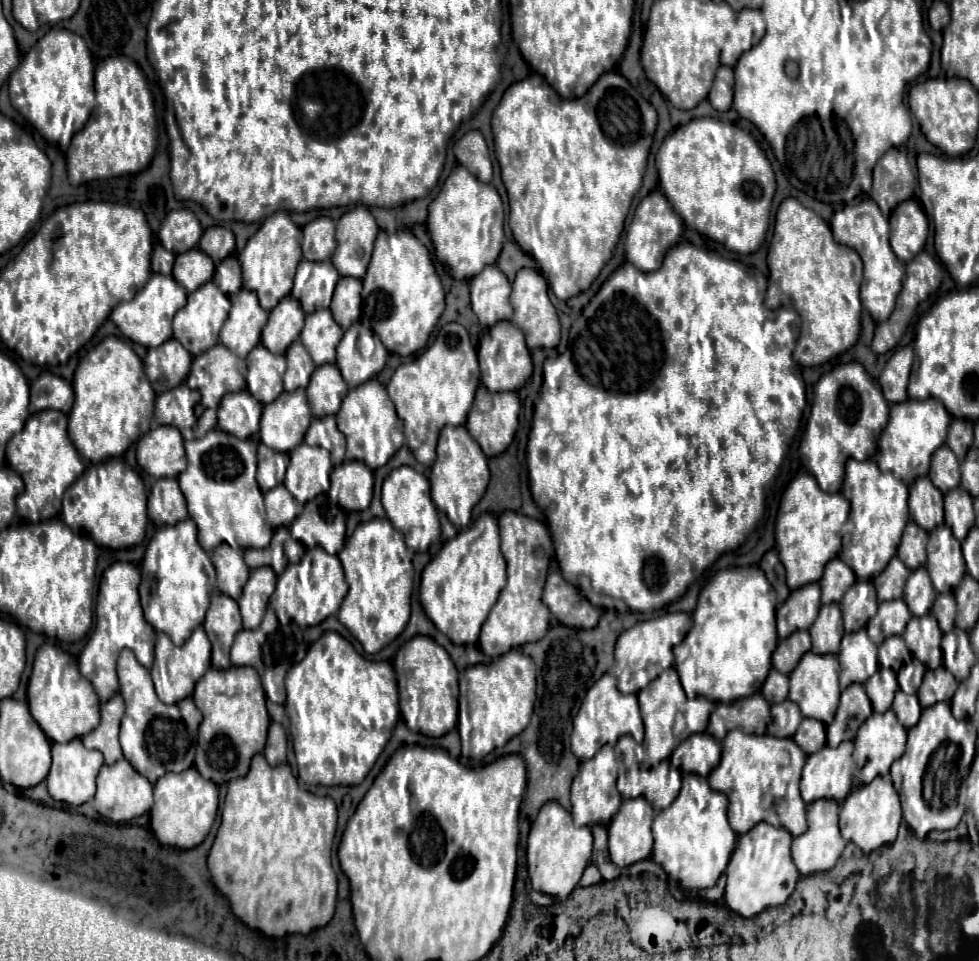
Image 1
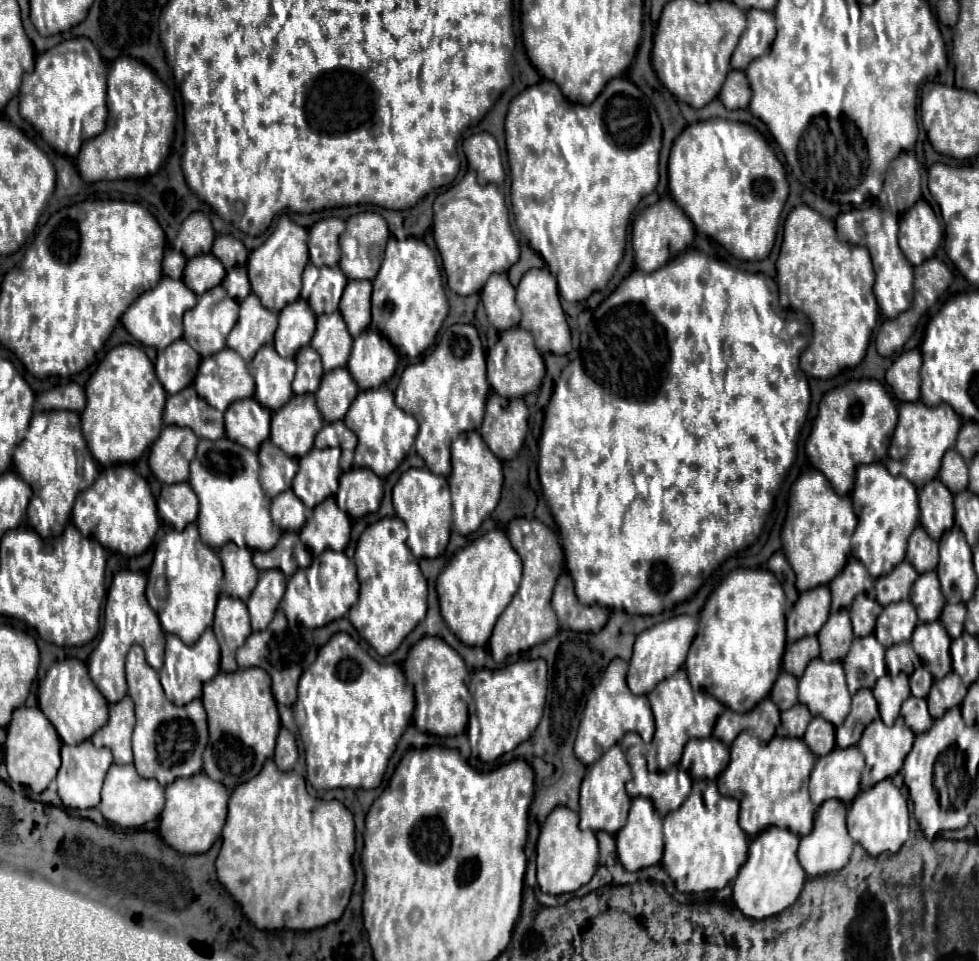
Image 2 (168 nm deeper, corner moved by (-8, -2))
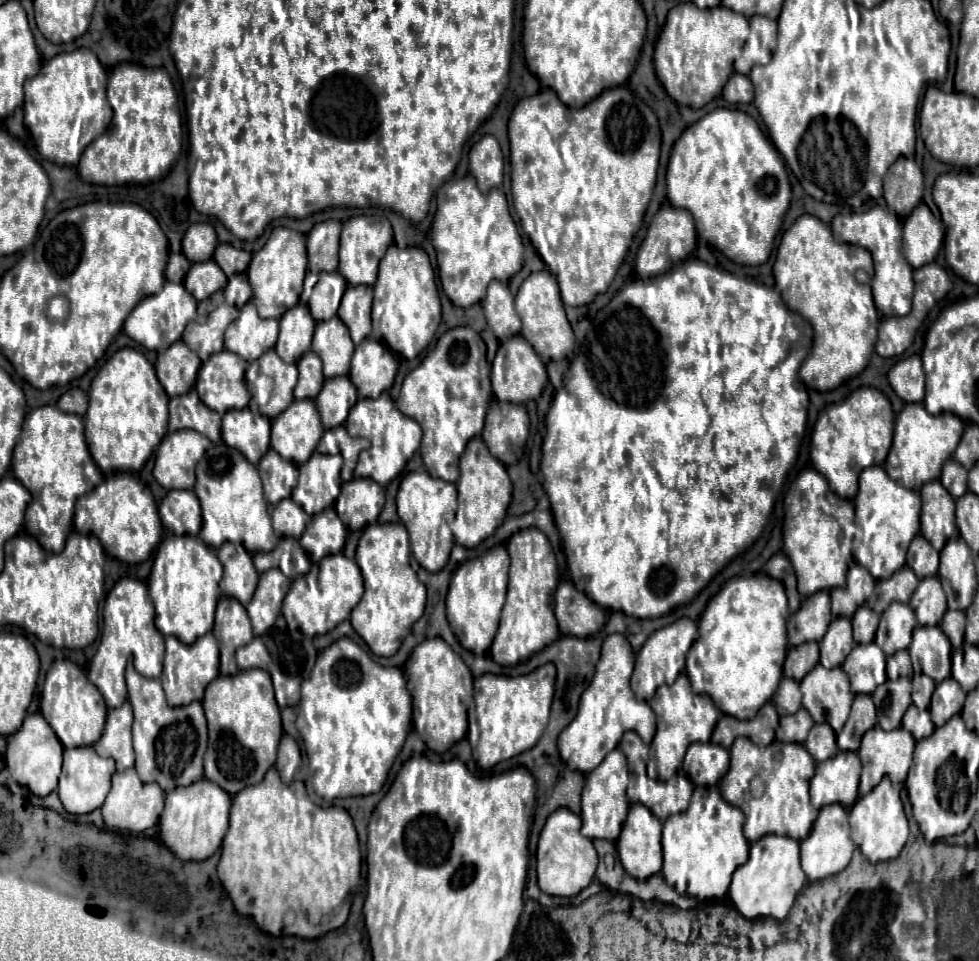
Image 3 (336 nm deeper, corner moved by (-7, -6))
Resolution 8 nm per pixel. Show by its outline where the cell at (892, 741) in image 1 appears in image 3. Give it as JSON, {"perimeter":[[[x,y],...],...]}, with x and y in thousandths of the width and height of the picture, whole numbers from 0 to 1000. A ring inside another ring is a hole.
{"perimeter":[[[898,757],[888,759],[882,765],[879,777],[877,777],[877,790],[882,794],[882,804],[879,804],[879,817],[877,817],[877,825],[886,827],[894,817],[898,817],[898,813],[902,809],[908,809],[912,817],[920,817],[926,809],[926,802],[931,798],[931,788],[933,788],[933,779],[935,779],[935,769],[931,767],[931,763],[926,763],[922,757],[912,759],[912,761],[902,761]]]}

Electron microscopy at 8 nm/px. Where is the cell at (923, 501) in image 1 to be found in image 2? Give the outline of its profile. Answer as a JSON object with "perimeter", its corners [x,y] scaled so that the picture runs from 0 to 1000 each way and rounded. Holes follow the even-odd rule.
{"perimeter":[[[952,498],[940,509],[940,546],[956,559],[962,559],[974,544],[974,515],[960,498]]]}

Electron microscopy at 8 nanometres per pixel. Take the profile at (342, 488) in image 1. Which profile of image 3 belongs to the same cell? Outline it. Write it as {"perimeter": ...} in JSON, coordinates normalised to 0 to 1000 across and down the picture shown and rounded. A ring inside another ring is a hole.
{"perimeter":[[[363,496],[349,504],[342,531],[355,550],[365,553],[385,542],[391,523],[393,513],[387,503],[375,496]]]}

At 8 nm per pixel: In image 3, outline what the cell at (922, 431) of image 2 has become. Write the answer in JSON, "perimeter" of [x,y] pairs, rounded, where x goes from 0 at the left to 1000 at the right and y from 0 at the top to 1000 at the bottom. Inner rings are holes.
{"perimeter":[[[926,419],[916,432],[912,465],[910,465],[903,487],[910,498],[918,501],[926,509],[939,509],[949,501],[959,498],[961,486],[973,476],[975,463],[984,453],[984,438],[973,430],[951,432],[941,419]]]}

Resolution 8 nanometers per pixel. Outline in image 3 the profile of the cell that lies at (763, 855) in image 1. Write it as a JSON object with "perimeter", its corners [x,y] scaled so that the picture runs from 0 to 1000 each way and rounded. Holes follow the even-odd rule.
{"perimeter":[[[781,869],[775,875],[767,877],[765,896],[749,908],[745,933],[751,940],[753,948],[763,956],[773,954],[802,956],[814,929],[822,919],[824,913],[816,900],[816,877],[808,871]]]}

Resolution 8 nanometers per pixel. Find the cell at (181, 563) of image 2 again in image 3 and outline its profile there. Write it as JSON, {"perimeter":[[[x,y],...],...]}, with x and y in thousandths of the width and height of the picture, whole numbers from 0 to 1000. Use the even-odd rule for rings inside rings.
{"perimeter":[[[201,557],[169,559],[158,574],[156,592],[152,598],[152,619],[158,630],[158,652],[166,661],[183,663],[189,671],[199,669],[218,653],[218,642],[228,599],[222,575],[211,569]]]}

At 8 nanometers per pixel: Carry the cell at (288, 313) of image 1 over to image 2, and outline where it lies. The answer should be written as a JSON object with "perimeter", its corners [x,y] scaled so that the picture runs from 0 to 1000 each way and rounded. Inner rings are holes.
{"perimeter":[[[304,311],[304,313],[292,317],[286,324],[286,338],[284,338],[284,344],[282,344],[282,351],[280,351],[280,361],[282,361],[284,369],[294,371],[294,374],[300,374],[300,369],[311,359],[317,359],[317,353],[319,353],[319,347],[321,344],[323,344],[323,328],[319,326],[317,317],[311,311]]]}

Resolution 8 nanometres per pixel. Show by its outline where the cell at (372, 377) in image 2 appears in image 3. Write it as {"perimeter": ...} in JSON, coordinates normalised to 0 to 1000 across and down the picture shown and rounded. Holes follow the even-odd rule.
{"perimeter":[[[373,353],[363,361],[356,392],[365,403],[367,413],[385,415],[391,407],[397,407],[406,388],[403,369],[383,353]]]}

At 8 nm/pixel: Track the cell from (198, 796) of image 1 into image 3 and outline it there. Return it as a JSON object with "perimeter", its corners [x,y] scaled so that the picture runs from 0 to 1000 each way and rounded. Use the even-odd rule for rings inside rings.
{"perimeter":[[[203,811],[199,813],[199,817],[191,817],[191,821],[177,821],[169,829],[169,842],[162,854],[164,875],[183,894],[207,896],[216,892],[228,875],[234,856],[234,840],[236,840],[236,829],[228,825],[224,817],[211,811]]]}

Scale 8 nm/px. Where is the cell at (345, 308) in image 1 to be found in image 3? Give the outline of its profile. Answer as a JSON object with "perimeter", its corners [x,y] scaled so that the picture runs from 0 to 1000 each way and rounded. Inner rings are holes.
{"perimeter":[[[377,297],[354,299],[346,318],[346,330],[354,338],[363,359],[379,347],[379,313],[381,301]]]}

